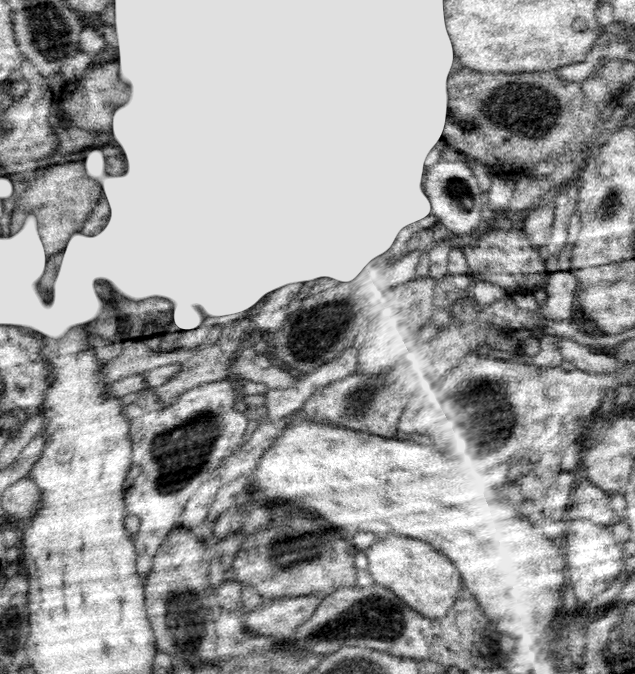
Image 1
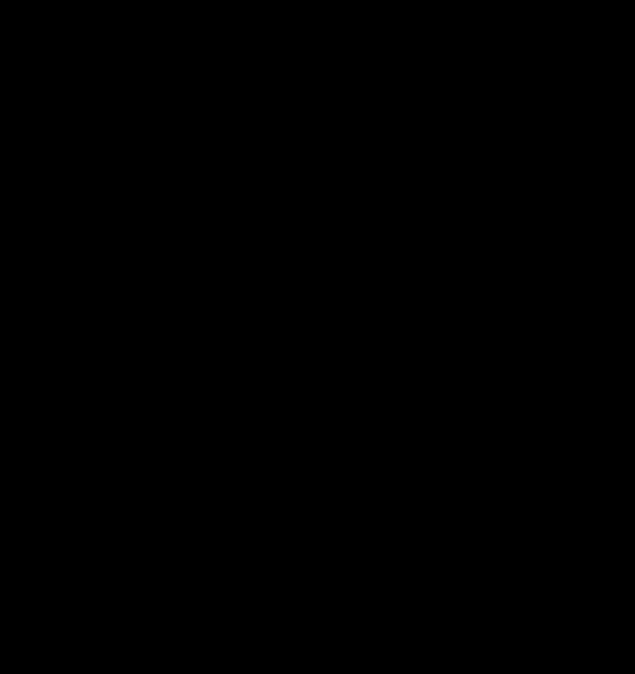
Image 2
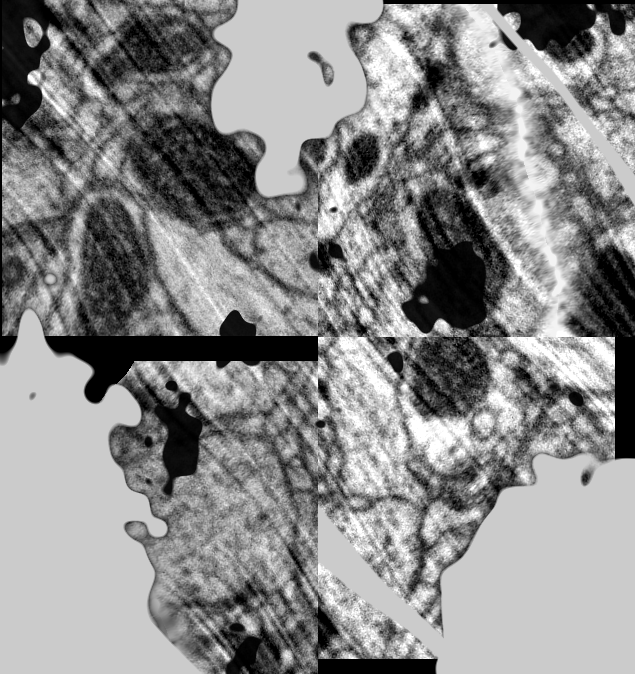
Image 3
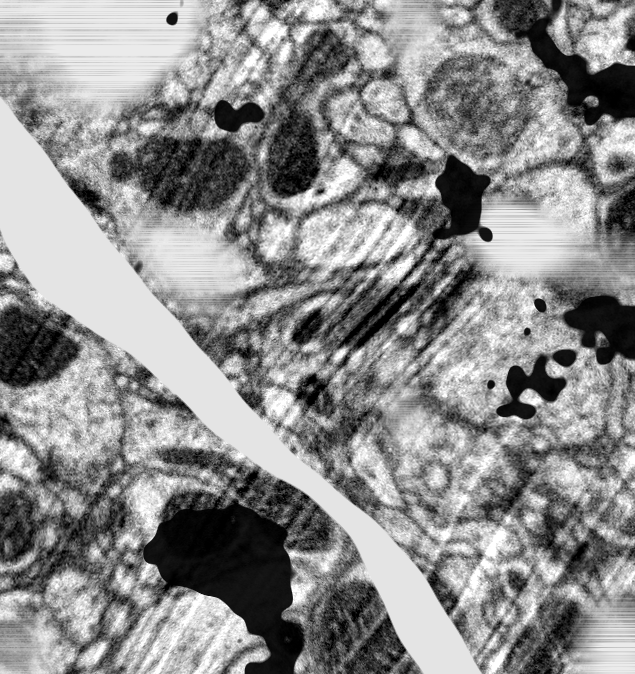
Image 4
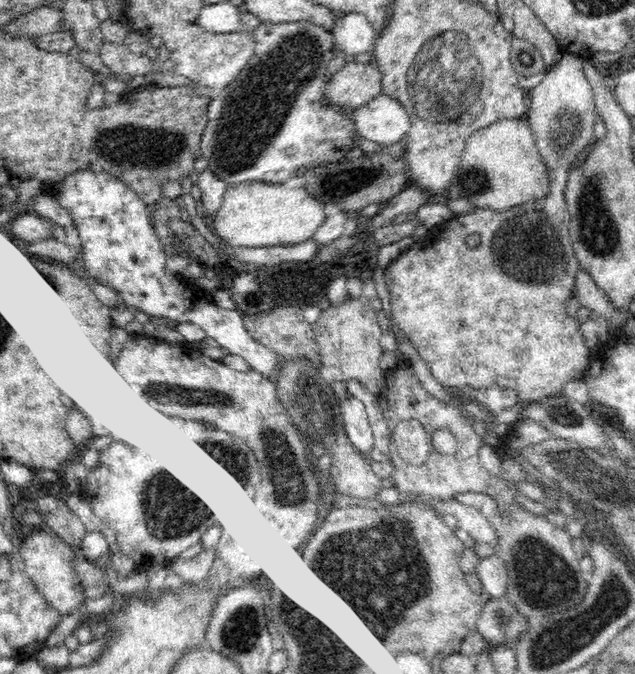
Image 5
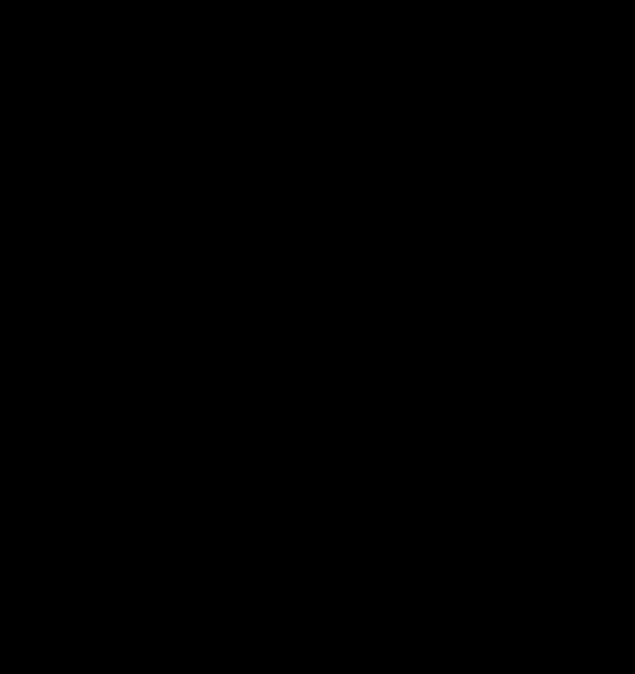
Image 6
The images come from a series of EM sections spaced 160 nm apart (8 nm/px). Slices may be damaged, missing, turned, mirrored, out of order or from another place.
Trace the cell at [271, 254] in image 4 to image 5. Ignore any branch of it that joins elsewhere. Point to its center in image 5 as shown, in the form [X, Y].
[214, 191]

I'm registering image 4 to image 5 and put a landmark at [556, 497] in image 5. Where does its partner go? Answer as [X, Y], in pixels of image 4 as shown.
[592, 533]

